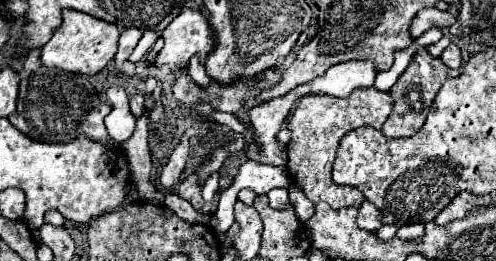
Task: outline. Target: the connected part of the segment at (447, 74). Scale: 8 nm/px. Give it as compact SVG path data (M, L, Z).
M418 50L416 56L412 58L410 66L406 68L406 72L398 78L398 82L392 86L392 96L394 96L394 110L388 118L388 122L384 122L382 132L388 134L390 138L408 138L412 134L416 134L428 116L428 108L432 106L436 92L440 90L440 86L448 80L458 76L458 70L448 68L440 58L430 56L426 50Z

